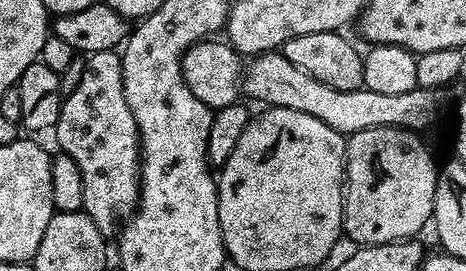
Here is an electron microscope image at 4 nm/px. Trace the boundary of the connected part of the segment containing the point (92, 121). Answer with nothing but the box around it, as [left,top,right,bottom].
[54,51,142,239]

